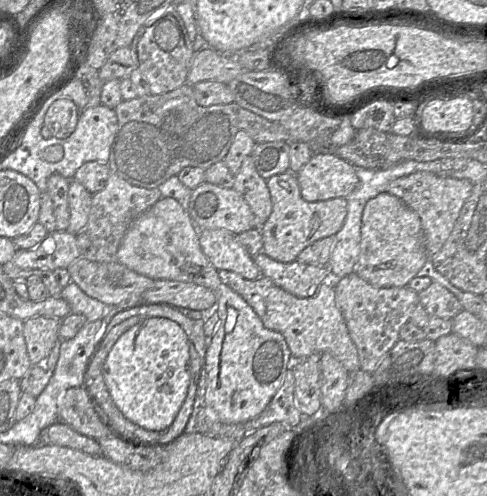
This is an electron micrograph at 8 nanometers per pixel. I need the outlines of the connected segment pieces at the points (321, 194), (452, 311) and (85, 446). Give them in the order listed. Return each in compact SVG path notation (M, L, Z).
M315 152L310 160L296 173L300 194L308 202L347 198L359 184L358 169L332 152Z
M433 281L428 288L418 294L420 304L430 317L453 319L463 310L459 299L437 282Z
M56 422L43 429L40 434L39 445L59 445L89 455L102 455L97 440L78 433L63 422Z

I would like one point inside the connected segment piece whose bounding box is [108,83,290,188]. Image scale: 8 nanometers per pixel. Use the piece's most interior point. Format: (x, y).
(158, 135)

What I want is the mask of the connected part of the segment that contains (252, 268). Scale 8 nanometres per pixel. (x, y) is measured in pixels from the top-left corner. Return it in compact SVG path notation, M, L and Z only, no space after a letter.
M225 229L199 230L204 255L219 272L234 272L254 280L261 276L254 257L238 241L237 235Z

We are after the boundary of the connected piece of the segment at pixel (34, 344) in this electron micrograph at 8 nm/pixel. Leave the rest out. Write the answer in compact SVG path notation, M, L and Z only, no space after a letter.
M45 316L32 317L23 323L23 336L32 365L48 356L59 339L58 319Z

